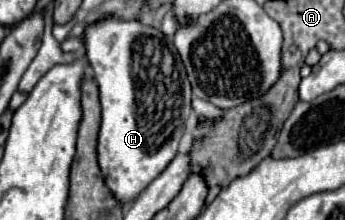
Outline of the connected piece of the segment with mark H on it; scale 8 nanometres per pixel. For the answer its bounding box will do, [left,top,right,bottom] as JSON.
[84,18,192,204]

